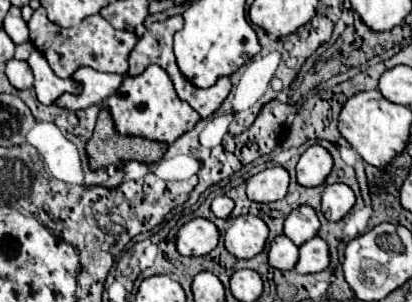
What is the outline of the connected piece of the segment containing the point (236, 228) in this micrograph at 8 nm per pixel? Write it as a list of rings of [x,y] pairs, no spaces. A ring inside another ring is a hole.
[[[240,215],[232,219],[226,229],[226,249],[236,259],[252,259],[264,251],[268,241],[268,225],[254,215]]]

